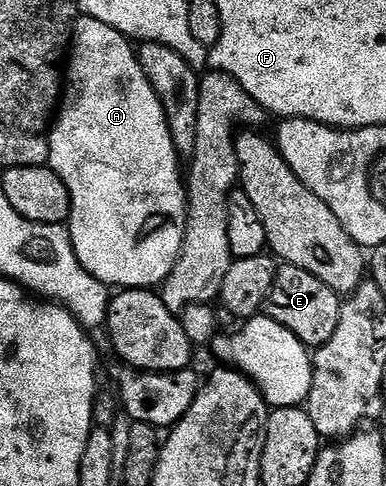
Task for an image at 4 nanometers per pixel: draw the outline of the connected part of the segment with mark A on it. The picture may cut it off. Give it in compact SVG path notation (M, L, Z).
M80 16L75 22L73 40L69 46L70 53L65 61L65 88L61 93L61 104L57 109L57 116L49 129L51 143L51 160L49 168L63 180L71 196L71 216L65 228L71 234L73 251L85 271L96 277L101 284L108 287L124 289L149 289L154 290L162 286L163 280L173 271L177 259L181 255L181 247L185 239L187 226L187 187L184 174L179 174L181 158L173 147L173 139L169 135L169 127L165 119L165 111L161 107L159 97L153 91L149 79L145 79L145 71L141 71L139 58L132 42L120 35L116 29L105 23L97 23L97 19Z

